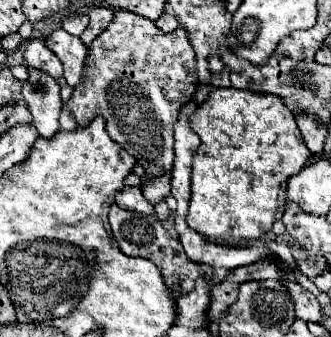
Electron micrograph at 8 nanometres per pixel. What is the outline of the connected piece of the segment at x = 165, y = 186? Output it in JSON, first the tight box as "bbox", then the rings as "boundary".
{"bbox":[133,164,171,204],"boundary":[[[139,164],[133,168],[133,172],[141,178],[141,192],[151,204],[157,204],[169,194],[171,174],[161,174],[161,178],[145,178],[145,168],[141,168]]]}

